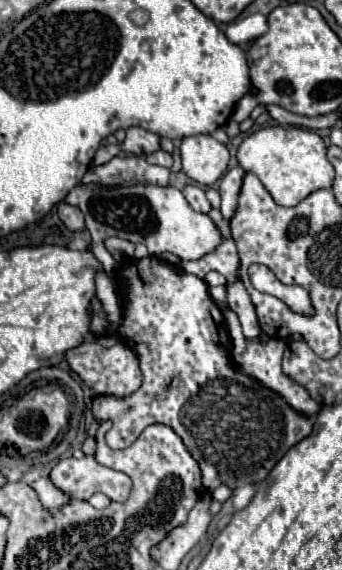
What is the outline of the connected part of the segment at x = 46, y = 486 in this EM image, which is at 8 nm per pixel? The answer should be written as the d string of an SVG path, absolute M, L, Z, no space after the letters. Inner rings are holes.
M49 477L37 479L31 487L39 495L39 501L45 507L45 511L49 511L49 513L57 513L63 505L71 503L71 497L65 495L63 491L57 491L57 487L53 487L53 483L51 483Z

